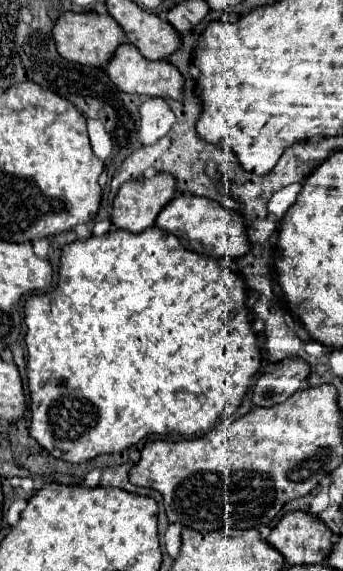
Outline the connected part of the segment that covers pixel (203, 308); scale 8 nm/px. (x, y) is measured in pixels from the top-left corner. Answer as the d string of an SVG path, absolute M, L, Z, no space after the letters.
M149 227L143 233L129 233L125 229L111 229L101 237L89 237L85 241L73 241L61 249L59 257L59 277L53 291L34 294L25 301L25 345L27 345L27 387L29 387L29 435L53 457L65 459L69 463L85 463L97 455L119 453L125 447L135 445L147 435L193 435L209 431L223 413L233 413L251 377L261 365L261 353L257 347L257 337L247 319L249 309L245 305L247 291L240 274L228 268L219 267L213 257L197 255L183 249L181 241L157 227Z

